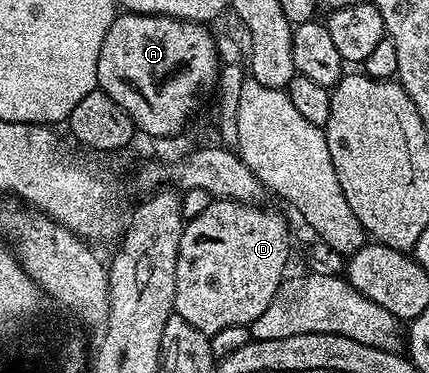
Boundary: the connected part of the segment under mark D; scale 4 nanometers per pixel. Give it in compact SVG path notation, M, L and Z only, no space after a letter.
M213 199L212 204L208 205L202 214L198 214L197 217L189 219L185 223L184 233L178 246L178 266L176 267L176 285L174 286L174 312L175 315L186 318L186 322L190 322L190 326L194 326L194 330L206 334L209 338L227 327L251 326L258 318L258 314L262 314L262 310L266 310L266 306L270 306L274 294L280 289L280 284L286 279L284 267L288 264L288 224L278 213L271 212L268 208L260 207L264 206L243 204L237 200Z

